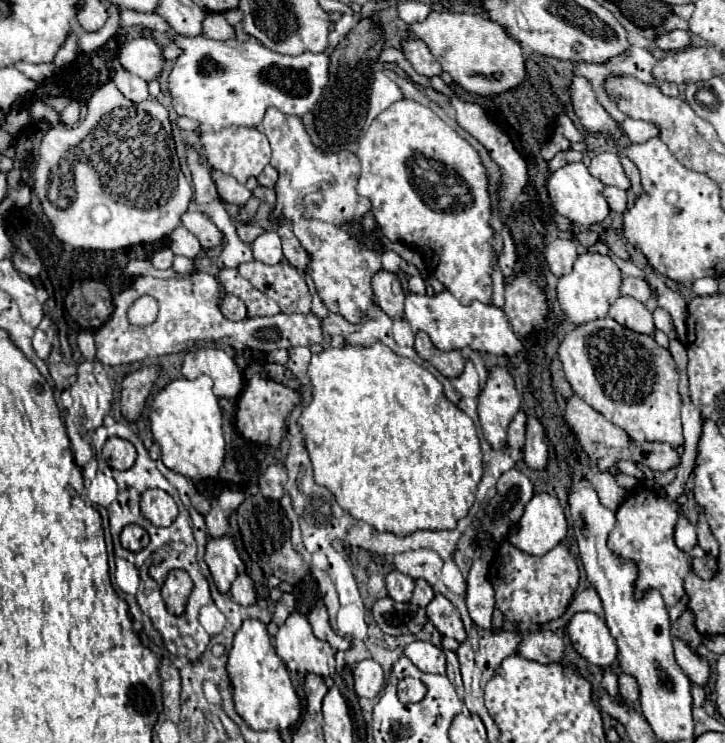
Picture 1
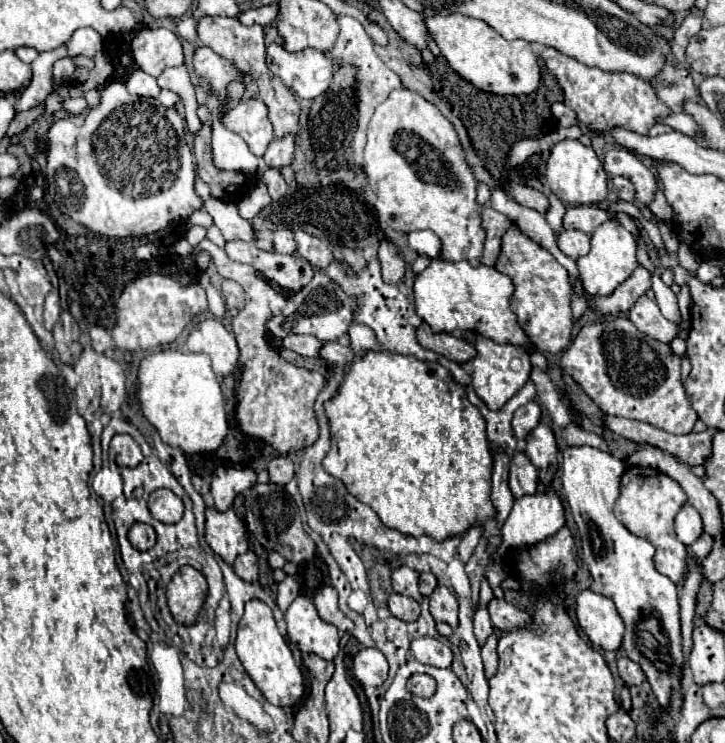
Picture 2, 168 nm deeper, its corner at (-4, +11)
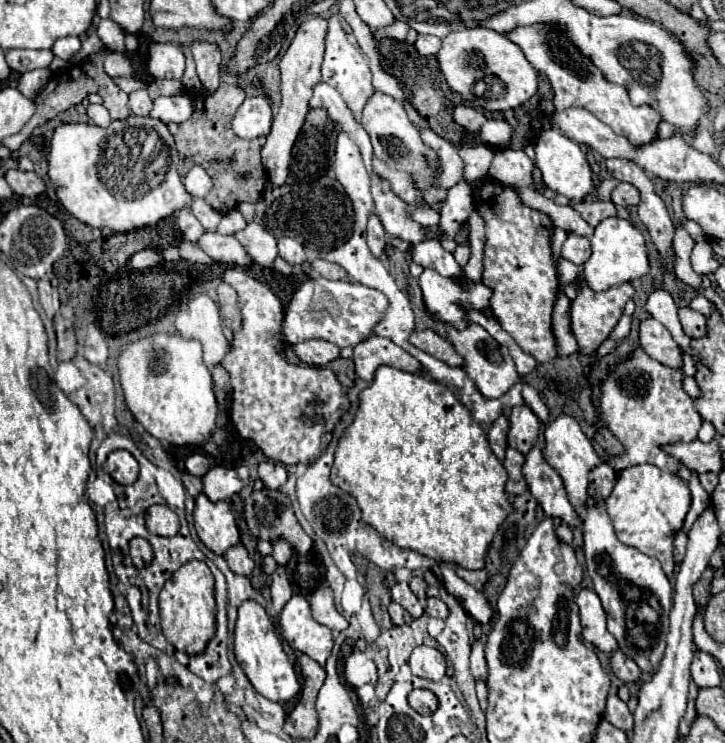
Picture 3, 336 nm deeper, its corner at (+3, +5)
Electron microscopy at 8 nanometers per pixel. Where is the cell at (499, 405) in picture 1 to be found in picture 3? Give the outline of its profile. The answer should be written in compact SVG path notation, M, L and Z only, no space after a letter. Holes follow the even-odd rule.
M466 321L464 329L450 327L450 323L444 323L444 327L446 327L446 333L448 333L448 341L452 341L454 349L464 359L464 371L470 375L470 379L476 383L476 387L480 389L480 393L484 397L496 399L496 397L504 395L520 379L508 349L502 347L498 341L494 341L494 337L482 325Z

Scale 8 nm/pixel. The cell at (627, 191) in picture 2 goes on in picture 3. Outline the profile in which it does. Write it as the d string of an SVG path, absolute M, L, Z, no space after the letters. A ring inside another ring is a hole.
M618 183L616 189L612 191L612 203L624 205L624 207L638 205L640 203L640 191L630 183Z

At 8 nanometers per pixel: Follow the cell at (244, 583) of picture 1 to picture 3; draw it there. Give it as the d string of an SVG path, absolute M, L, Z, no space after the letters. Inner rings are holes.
M234 545L224 553L224 559L228 561L228 567L238 573L238 575L252 575L254 569L254 561L248 557L248 551L244 549L244 545Z

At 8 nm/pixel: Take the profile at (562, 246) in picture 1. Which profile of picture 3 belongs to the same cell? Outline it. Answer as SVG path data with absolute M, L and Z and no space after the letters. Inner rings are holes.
M570 233L562 245L562 257L576 263L576 265L582 265L582 263L586 263L586 259L590 255L592 255L590 253L590 239Z

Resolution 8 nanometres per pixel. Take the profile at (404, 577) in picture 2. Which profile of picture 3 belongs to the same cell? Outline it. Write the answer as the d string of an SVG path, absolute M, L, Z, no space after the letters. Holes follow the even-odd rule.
M398 583L398 585L394 585L394 589L392 589L392 599L394 599L396 603L400 603L400 605L402 605L414 619L422 617L424 609L422 609L420 601L416 599L416 595L410 591L410 587L408 587L406 583Z

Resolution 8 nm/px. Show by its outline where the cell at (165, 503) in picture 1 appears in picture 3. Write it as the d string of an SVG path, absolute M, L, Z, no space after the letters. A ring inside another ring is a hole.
M154 505L146 513L146 527L150 533L160 537L172 537L180 529L178 515L166 505Z

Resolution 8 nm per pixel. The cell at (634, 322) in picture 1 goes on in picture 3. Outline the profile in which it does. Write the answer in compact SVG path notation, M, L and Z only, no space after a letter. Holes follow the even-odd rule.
M646 319L640 325L640 345L656 361L666 367L682 369L682 351L672 339L670 331L656 319Z

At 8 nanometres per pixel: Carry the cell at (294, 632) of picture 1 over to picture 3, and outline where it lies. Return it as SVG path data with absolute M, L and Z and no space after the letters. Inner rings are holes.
M292 595L280 613L282 637L292 649L310 655L320 665L330 657L334 637L332 631L314 621L310 603L302 595Z

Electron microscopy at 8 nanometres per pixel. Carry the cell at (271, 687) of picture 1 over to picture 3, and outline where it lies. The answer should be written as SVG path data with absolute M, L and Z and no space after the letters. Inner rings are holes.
M246 601L238 607L238 621L234 631L234 653L242 671L248 675L250 683L254 685L254 689L266 699L286 703L300 692L301 684L294 669L295 665L286 657L282 649L282 641L278 639L266 609L256 601Z

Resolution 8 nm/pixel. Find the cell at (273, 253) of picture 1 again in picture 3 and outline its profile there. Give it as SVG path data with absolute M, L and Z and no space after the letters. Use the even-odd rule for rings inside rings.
M282 237L278 239L278 251L280 251L280 257L292 265L302 265L306 263L306 255L304 255L304 247L296 241L296 239L290 239L290 237Z

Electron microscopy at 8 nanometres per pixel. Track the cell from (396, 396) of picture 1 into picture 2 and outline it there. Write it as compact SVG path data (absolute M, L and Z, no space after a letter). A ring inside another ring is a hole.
M365 351L363 357L355 357L351 363L345 367L345 377L343 383L339 385L337 393L325 401L325 413L329 419L329 431L331 431L331 449L323 459L323 469L333 475L335 479L343 481L343 485L349 489L349 493L359 499L361 503L369 505L381 523L389 529L397 529L405 535L421 537L421 535L433 535L435 539L445 539L449 535L465 533L471 525L483 525L487 519L495 517L495 507L491 503L491 471L493 471L493 453L489 451L487 445L487 433L485 433L485 419L481 417L479 409L469 403L463 385L459 385L451 373L429 361L421 361L413 355L399 355L399 353L389 353L389 351Z

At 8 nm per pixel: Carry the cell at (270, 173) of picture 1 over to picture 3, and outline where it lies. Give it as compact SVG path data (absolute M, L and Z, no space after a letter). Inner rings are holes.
M310 17L306 19L298 31L296 37L292 41L292 45L288 47L288 51L284 53L284 57L280 59L280 73L282 73L282 103L278 113L274 115L272 121L272 131L266 137L266 145L262 149L262 163L268 171L268 177L274 185L284 185L286 177L288 177L288 165L292 159L292 147L296 143L296 137L304 125L306 113L310 109L310 95L312 95L312 87L314 83L320 81L320 65L322 65L322 51L324 51L324 37L326 37L326 19L322 17Z

